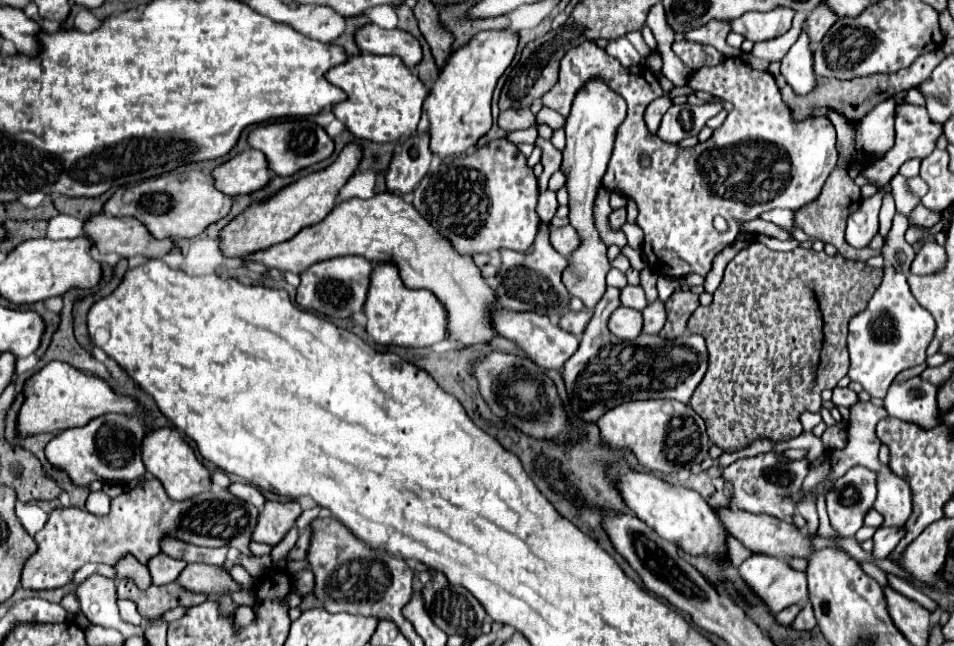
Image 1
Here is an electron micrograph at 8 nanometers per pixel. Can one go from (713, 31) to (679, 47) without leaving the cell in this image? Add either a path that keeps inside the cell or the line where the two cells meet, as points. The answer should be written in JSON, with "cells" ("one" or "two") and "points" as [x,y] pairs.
{"cells":"two","points":[[685,37],[685,39],[691,40],[692,42],[699,42],[703,45],[713,46],[714,48],[717,48],[725,57]]}

